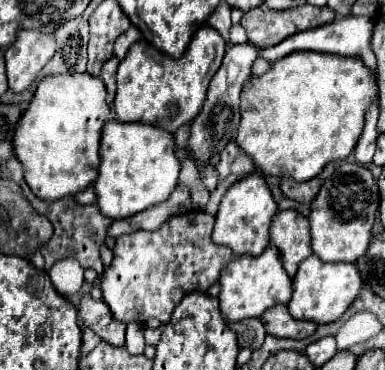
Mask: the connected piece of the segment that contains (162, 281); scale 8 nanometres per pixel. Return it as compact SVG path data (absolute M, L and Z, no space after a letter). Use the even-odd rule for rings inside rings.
M188 211L172 217L158 231L136 231L116 239L114 259L106 267L100 289L114 321L146 323L158 317L168 323L172 311L186 293L206 291L220 277L220 271L234 253L210 239L214 217L206 211Z

